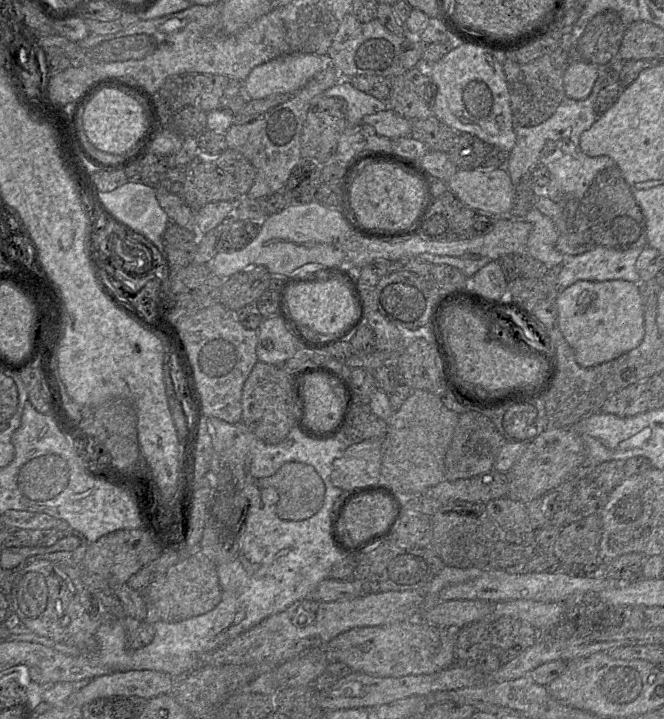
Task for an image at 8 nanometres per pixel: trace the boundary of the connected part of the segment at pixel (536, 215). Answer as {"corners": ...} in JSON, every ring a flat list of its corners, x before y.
{"corners":[[535,207,526,214,524,219,531,224,526,245,527,255,541,261,548,270,560,265,563,254,556,249,560,233,553,221]]}

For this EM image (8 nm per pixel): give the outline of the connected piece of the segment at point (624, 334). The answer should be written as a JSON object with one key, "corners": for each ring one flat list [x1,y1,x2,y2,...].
{"corners":[[579,280,560,289,555,296,557,325,583,367,592,367,618,358,643,340,644,309,639,283,625,280]]}

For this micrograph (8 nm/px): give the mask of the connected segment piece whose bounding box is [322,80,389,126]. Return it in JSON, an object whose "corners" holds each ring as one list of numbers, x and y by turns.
{"corners":[[341,80,322,94,325,97,343,98,347,103,348,125,362,123,364,116,389,109,386,101,381,101,356,89,348,80]]}

